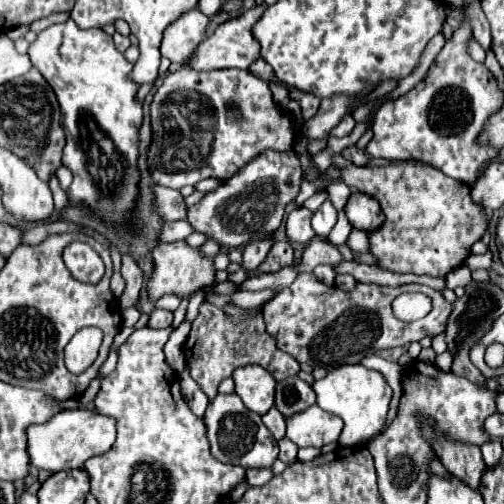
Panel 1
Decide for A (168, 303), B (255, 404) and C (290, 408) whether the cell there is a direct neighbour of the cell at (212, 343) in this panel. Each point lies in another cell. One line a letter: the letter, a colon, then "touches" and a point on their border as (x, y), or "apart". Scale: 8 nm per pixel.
A: apart
B: touches (257, 364)
C: touches (287, 376)

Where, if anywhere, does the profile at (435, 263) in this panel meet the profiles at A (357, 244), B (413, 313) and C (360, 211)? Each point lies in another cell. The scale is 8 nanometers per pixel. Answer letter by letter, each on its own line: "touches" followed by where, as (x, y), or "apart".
A: touches (368, 242)
B: apart
C: touches (378, 204)

